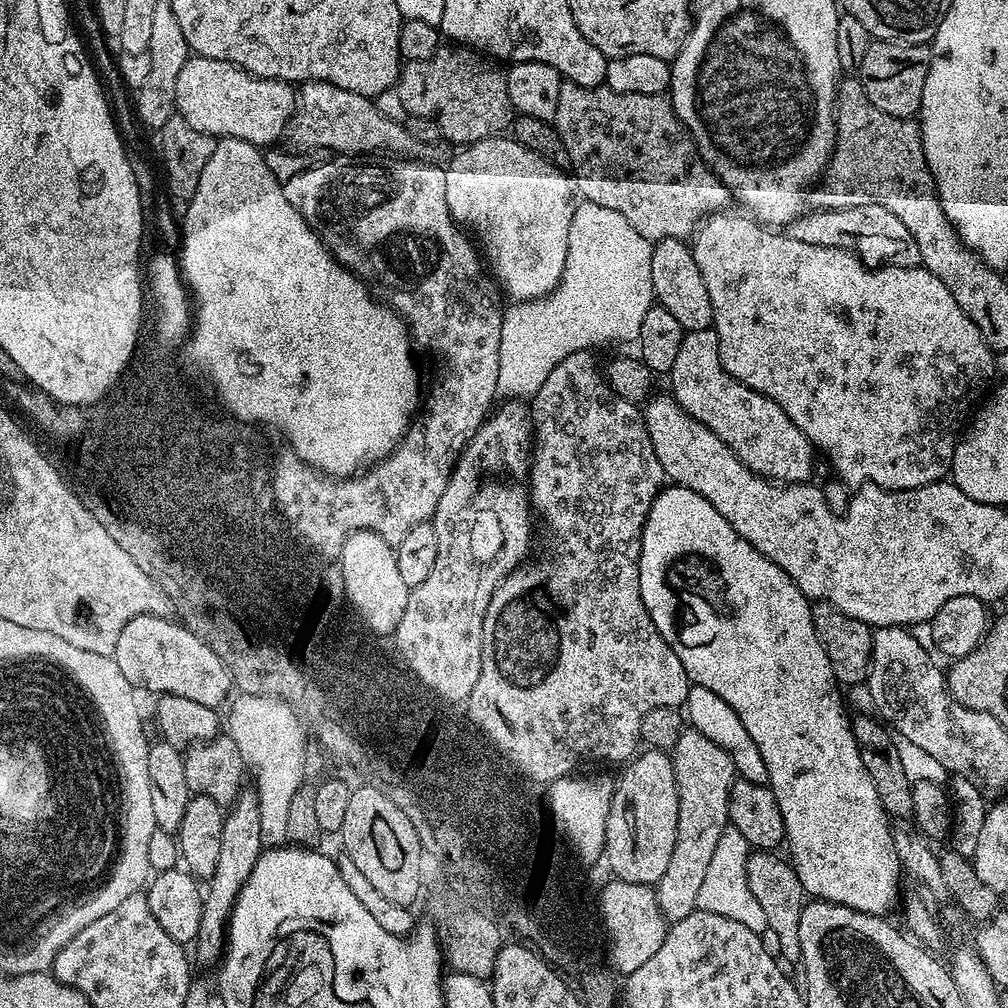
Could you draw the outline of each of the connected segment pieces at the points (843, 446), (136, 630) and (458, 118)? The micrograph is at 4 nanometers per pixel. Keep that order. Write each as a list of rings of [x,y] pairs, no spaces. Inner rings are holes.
[[[728,215],[709,216],[696,229],[696,244],[691,245],[694,262],[698,262],[698,270],[702,274],[702,282],[706,282],[706,294],[710,294],[712,327],[718,334],[720,364],[724,369],[738,382],[782,406],[790,422],[794,422],[794,426],[798,426],[798,430],[806,434],[813,449],[820,451],[821,448],[832,459],[837,474],[852,490],[865,487],[867,482],[878,488],[887,488],[889,492],[908,492],[911,488],[921,488],[943,481],[951,473],[958,437],[974,405],[989,391],[993,383],[992,376],[994,377],[994,353],[982,338],[978,326],[974,326],[962,306],[954,302],[954,294],[950,294],[950,290],[946,290],[941,280],[923,266],[869,267],[849,249],[810,246],[810,242],[798,242],[798,238],[790,238],[783,231],[761,226],[751,219],[748,221],[740,216]]]
[[[160,614],[135,616],[120,631],[114,657],[122,674],[130,683],[144,687],[152,694],[188,698],[190,702],[211,708],[224,704],[229,695],[228,688],[230,690],[226,666],[206,642],[184,624],[172,620],[163,620]]]
[[[441,46],[429,60],[407,61],[400,69],[394,91],[402,98],[408,116],[433,120],[445,141],[448,139],[455,146],[471,146],[480,140],[499,137],[503,133],[500,131],[511,125],[514,109],[506,90],[505,73],[499,72],[497,65],[479,51],[456,51],[460,52]]]

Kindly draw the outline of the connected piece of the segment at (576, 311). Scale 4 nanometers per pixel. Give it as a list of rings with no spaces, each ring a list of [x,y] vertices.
[[[581,199],[572,210],[566,242],[566,266],[559,284],[539,300],[512,302],[504,308],[502,338],[498,346],[497,393],[504,398],[533,397],[542,382],[546,382],[546,374],[550,374],[562,358],[591,349],[591,344],[602,344],[606,340],[639,341],[642,318],[646,318],[646,310],[654,307],[652,249],[650,241],[642,238],[642,234],[638,234],[622,214]]]

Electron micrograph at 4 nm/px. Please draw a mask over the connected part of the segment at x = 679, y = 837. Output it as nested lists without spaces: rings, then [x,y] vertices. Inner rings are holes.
[[[695,730],[684,731],[670,755],[678,790],[678,828],[665,873],[654,885],[654,895],[661,912],[675,922],[697,911],[698,890],[710,864],[710,854],[714,854],[716,839],[729,823],[728,795],[738,773],[730,754]]]

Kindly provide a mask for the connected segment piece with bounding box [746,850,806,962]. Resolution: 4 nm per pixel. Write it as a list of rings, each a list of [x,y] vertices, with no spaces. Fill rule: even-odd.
[[[756,850],[749,855],[746,862],[746,882],[750,882],[750,894],[758,898],[758,906],[766,913],[768,927],[778,934],[780,956],[785,961],[800,960],[800,939],[798,938],[798,922],[802,918],[802,910],[806,903],[806,893],[798,882],[798,874],[791,863],[783,855],[772,850]]]

